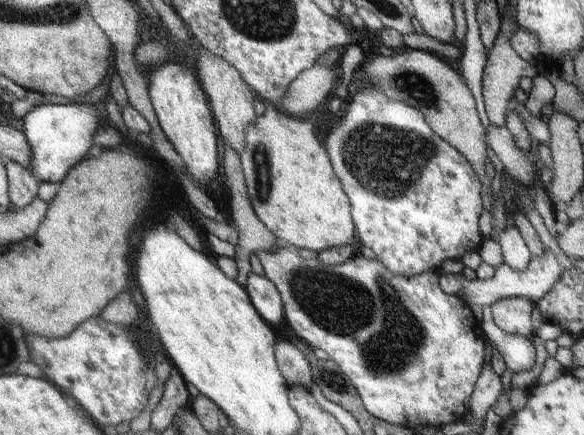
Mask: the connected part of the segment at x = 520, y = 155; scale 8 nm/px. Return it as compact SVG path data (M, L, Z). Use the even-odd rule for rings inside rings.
M488 127L488 145L503 162L504 168L512 178L521 182L523 187L532 184L536 178L536 166L529 156L517 148L512 134L504 127Z

